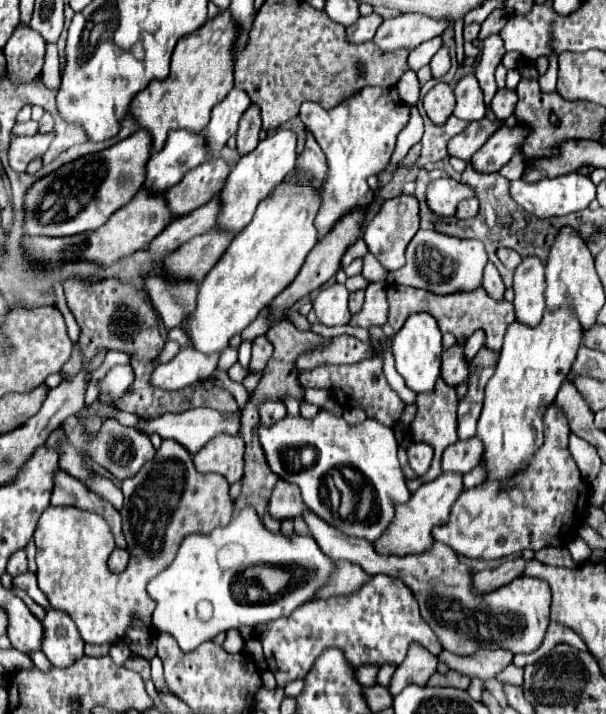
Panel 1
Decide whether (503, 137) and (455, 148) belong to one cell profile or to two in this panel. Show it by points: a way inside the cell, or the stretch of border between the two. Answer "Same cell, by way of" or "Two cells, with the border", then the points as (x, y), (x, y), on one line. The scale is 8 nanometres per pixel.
Two cells, with the border (469, 163), (472, 156), (486, 143), (486, 140), (500, 126), (504, 125)

